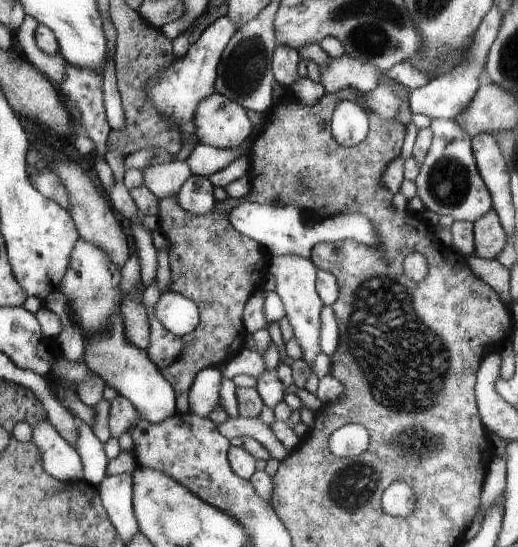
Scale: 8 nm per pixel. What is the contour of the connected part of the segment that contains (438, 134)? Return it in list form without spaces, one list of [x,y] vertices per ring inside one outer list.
[[[432,119],[429,126],[433,130],[433,139],[415,180],[417,195],[422,199],[423,205],[438,216],[444,216],[445,214],[452,216],[455,221],[470,221],[474,224],[494,207],[494,201],[492,200],[490,189],[484,182],[483,176],[479,173],[471,137],[463,127],[458,126],[454,119]]]

